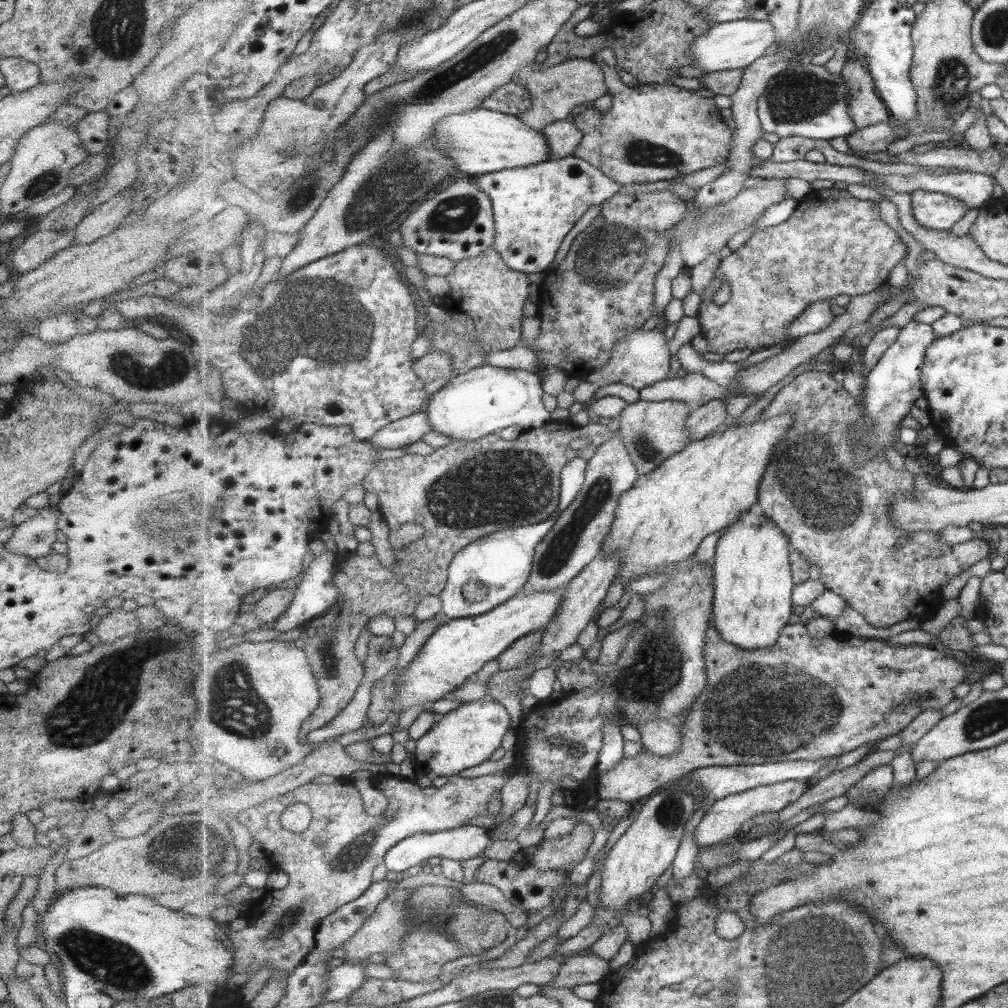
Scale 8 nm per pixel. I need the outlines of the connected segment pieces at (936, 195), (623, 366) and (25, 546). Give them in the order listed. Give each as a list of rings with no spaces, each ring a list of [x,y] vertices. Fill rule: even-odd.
[[[925,189],[912,192],[914,217],[919,226],[931,230],[949,231],[959,220],[963,220],[970,206],[954,196]]]
[[[634,328],[627,333],[615,346],[614,354],[606,365],[594,370],[585,380],[595,384],[598,388],[609,384],[622,383],[640,391],[647,386],[653,386],[655,382],[667,380],[667,374],[671,370],[671,350],[669,350],[669,338],[658,329],[645,330]]]
[[[47,503],[37,509],[37,514],[21,522],[4,542],[8,552],[36,559],[52,551],[51,544],[57,540],[55,532],[58,512],[56,505]]]

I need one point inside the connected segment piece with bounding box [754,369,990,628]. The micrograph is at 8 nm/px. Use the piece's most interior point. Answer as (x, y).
(835, 513)

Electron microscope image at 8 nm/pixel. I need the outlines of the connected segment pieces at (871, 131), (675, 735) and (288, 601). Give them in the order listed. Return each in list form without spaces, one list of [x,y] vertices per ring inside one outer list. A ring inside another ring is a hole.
[[[883,123],[858,130],[846,138],[849,146],[861,153],[887,151],[887,146],[891,142],[899,140],[895,130]]]
[[[651,720],[649,724],[637,724],[641,743],[652,753],[669,756],[679,750],[682,743],[680,727],[668,720]]]
[[[288,586],[285,589],[277,589],[267,593],[256,603],[254,614],[263,623],[277,623],[283,617],[295,599],[295,587]]]

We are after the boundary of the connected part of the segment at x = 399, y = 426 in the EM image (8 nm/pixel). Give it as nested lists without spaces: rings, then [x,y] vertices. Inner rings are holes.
[[[419,412],[392,422],[379,430],[373,438],[365,441],[375,443],[380,449],[395,448],[397,450],[423,440],[423,436],[429,434],[432,429],[433,425],[427,412]]]

